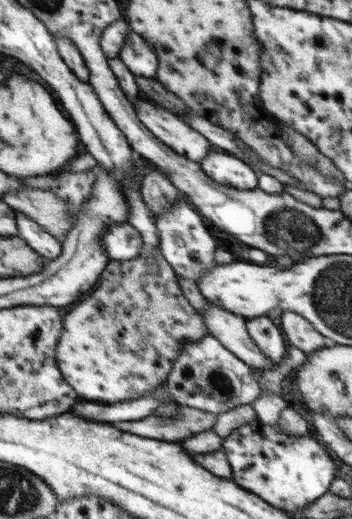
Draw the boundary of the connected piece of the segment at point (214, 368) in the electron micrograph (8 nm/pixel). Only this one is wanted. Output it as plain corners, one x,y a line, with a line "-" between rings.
206,335
202,339
182,343
177,361
173,363
164,385
173,395
173,401
180,406
219,414
237,405
250,404
259,396
257,377
251,368
214,336

